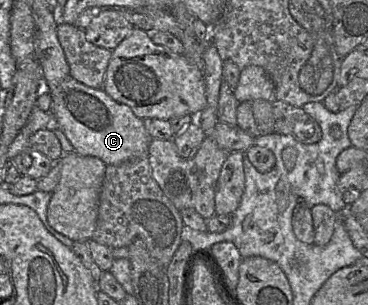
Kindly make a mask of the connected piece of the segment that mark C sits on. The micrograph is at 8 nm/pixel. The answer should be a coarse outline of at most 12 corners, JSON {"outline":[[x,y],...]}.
{"outline":[[69,76],[51,113],[77,154],[117,165],[149,155],[143,119]]}

